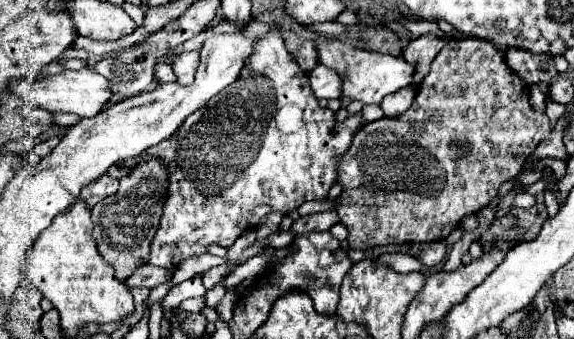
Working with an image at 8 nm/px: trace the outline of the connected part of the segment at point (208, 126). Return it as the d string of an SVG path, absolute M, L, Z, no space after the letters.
M269 31L255 43L255 51L245 61L235 83L217 93L203 109L191 113L191 117L187 117L187 121L167 141L161 141L139 157L113 165L107 173L113 179L121 179L129 175L145 155L159 157L167 165L167 201L151 243L149 263L175 269L183 259L207 253L207 247L213 243L229 249L239 235L257 229L259 221L273 211L291 213L305 201L323 201L333 183L337 183L341 157L349 151L355 133L365 125L359 113L349 115L341 125L335 123L335 113L319 107L311 93L309 79L299 69L295 57L285 49L281 35Z

